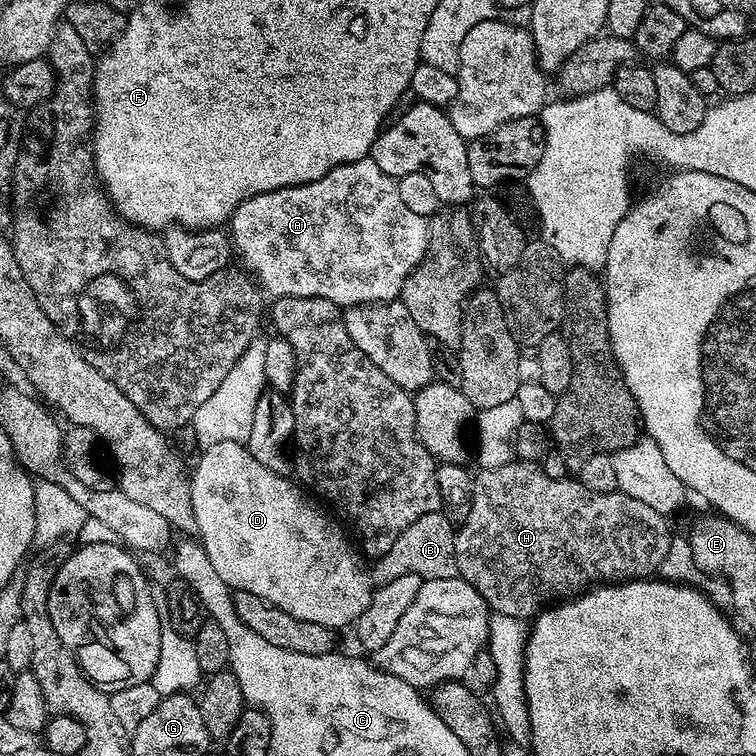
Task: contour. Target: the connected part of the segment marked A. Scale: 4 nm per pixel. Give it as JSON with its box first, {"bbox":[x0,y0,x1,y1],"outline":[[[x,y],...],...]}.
{"bbox":[230,158,430,309],"outline":[[[365,158],[346,162],[314,182],[246,198],[230,221],[235,255],[244,259],[243,267],[272,298],[326,298],[341,309],[397,299],[406,278],[428,253],[430,235],[427,218],[404,201],[396,184],[393,177],[378,170],[378,162]]]}

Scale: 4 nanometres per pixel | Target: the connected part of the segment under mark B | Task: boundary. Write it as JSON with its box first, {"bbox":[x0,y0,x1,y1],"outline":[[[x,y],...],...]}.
{"bbox":[370,511,457,586],"outline":[[[443,511],[426,514],[418,518],[418,522],[406,526],[406,530],[398,534],[398,542],[394,542],[386,554],[375,557],[373,564],[376,565],[371,565],[370,575],[376,586],[394,582],[394,578],[402,578],[402,574],[418,574],[421,581],[457,575],[456,528]]]}

